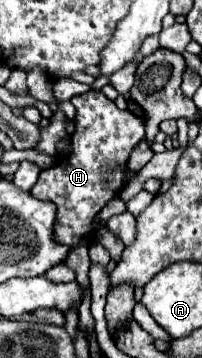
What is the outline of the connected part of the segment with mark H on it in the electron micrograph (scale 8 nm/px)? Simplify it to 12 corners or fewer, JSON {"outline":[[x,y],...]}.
{"outline":[[97,90],[73,96],[71,152],[31,194],[55,240],[89,240],[123,188],[145,120]]}

